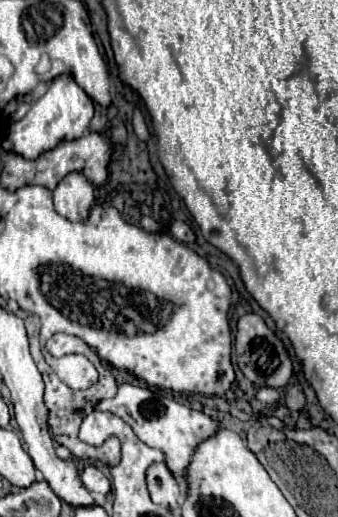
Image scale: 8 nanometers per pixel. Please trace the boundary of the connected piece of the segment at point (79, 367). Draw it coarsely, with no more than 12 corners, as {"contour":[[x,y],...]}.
{"contour":[[86,356],[54,358],[46,362],[70,388],[90,388],[98,372]]}

